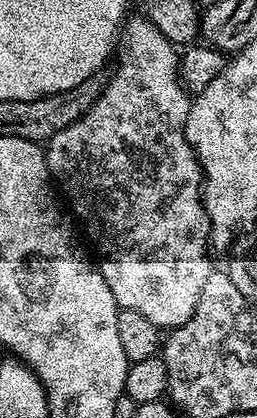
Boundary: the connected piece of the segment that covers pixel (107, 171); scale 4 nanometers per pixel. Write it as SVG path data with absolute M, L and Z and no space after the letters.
M140 17L141 19L133 19L124 24L119 31L119 42L115 47L115 57L117 53L117 72L110 77L109 83L107 82L101 88L101 96L97 98L94 104L91 105L91 109L87 109L79 118L67 125L63 129L59 129L53 136L47 140L47 146L45 147L45 160L49 166L49 174L51 176L52 182L56 184L59 188L60 194L64 196L67 200L68 210L71 212L72 218L76 220L78 224L83 228L85 226L84 234L87 236L89 234L89 239L91 242L97 246L96 258L99 260L99 266L103 277L107 281L107 289L111 289L111 293L115 297L118 308L124 309L126 311L133 311L136 315L142 315L146 321L151 325L155 325L158 329L172 329L175 327L182 327L191 317L191 313L195 313L195 305L199 305L199 293L203 293L203 285L207 285L207 277L211 277L215 270L214 264L209 264L209 255L211 256L211 244L209 242L209 218L205 212L205 200L203 198L203 176L201 173L201 162L197 159L197 154L194 153L192 145L187 141L185 136L185 126L187 125L187 117L189 116L189 105L191 102L190 92L185 90L185 84L181 82L181 65L179 62L179 51L178 48L172 43L167 37L163 37L163 33L153 24L151 20L147 17Z

